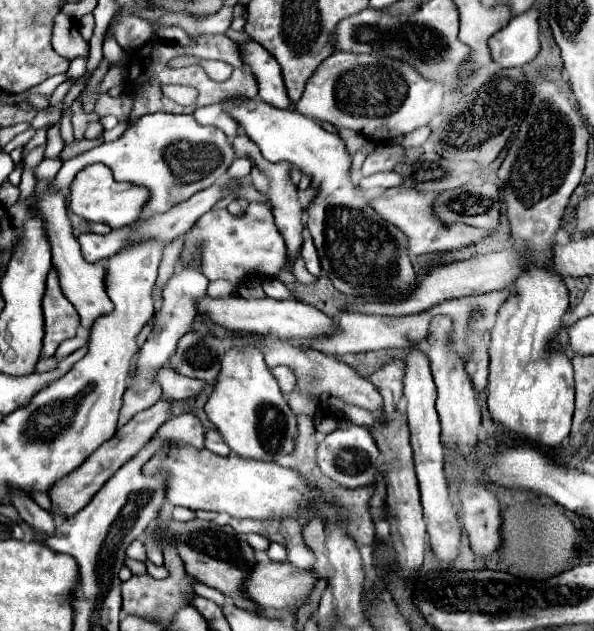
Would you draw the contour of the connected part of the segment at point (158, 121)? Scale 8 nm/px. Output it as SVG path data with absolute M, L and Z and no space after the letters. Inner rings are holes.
M158 112L132 122L118 140L100 144L72 160L62 162L62 168L50 182L50 186L56 190L66 190L82 168L102 162L112 170L116 180L140 184L150 190L150 202L140 216L140 220L146 220L158 212L166 212L178 202L188 200L188 196L192 196L194 192L212 186L228 170L232 160L232 144L228 142L224 132L212 126L198 124L190 114L176 116Z

